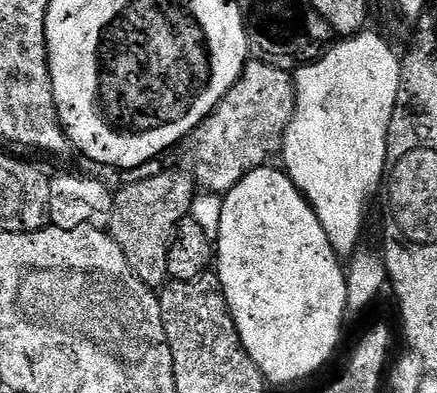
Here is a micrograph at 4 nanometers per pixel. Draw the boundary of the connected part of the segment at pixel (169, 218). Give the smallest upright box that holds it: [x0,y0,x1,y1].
[108,174,196,288]

